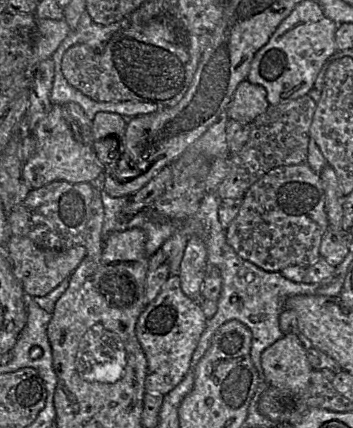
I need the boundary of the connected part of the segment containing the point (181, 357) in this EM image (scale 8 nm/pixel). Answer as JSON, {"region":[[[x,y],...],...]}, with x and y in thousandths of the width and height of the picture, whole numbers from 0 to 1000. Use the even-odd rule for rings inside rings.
{"region":[[[482,643],[445,694],[414,713],[385,757],[385,785],[419,853],[414,916],[470,923],[521,886],[584,757],[567,703],[535,696],[513,675],[507,647]]]}

